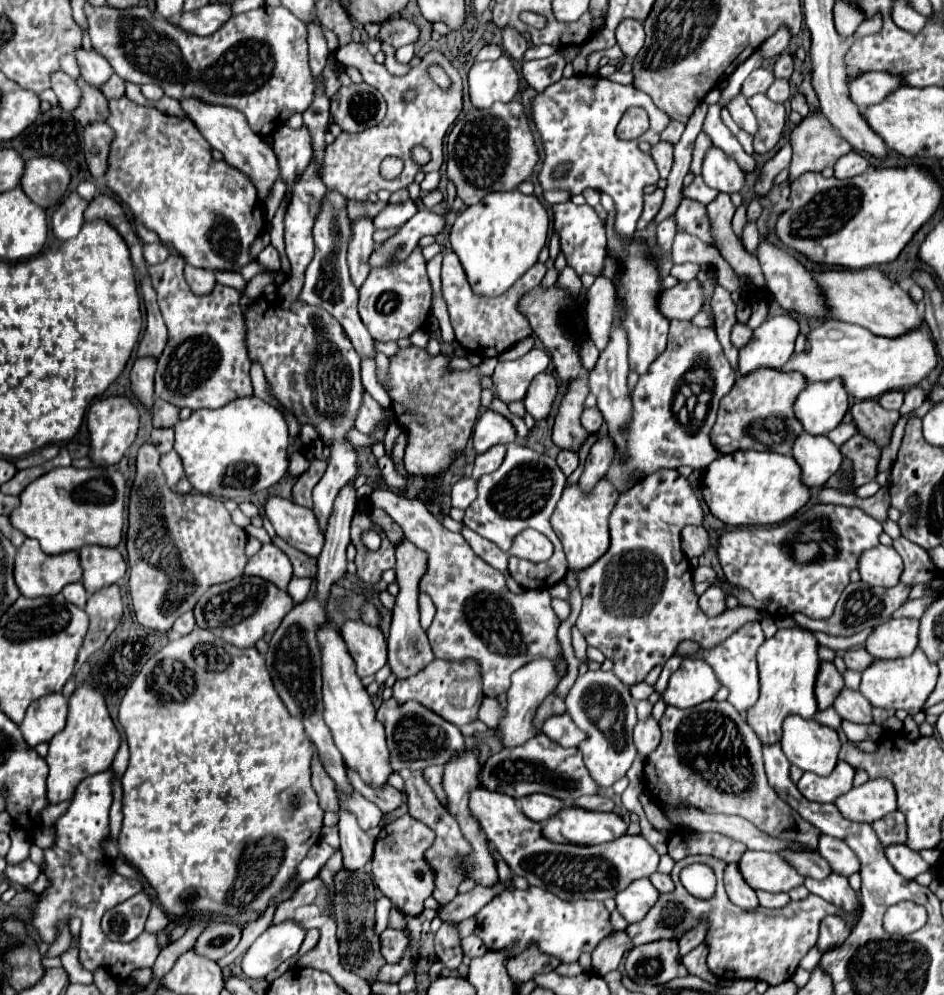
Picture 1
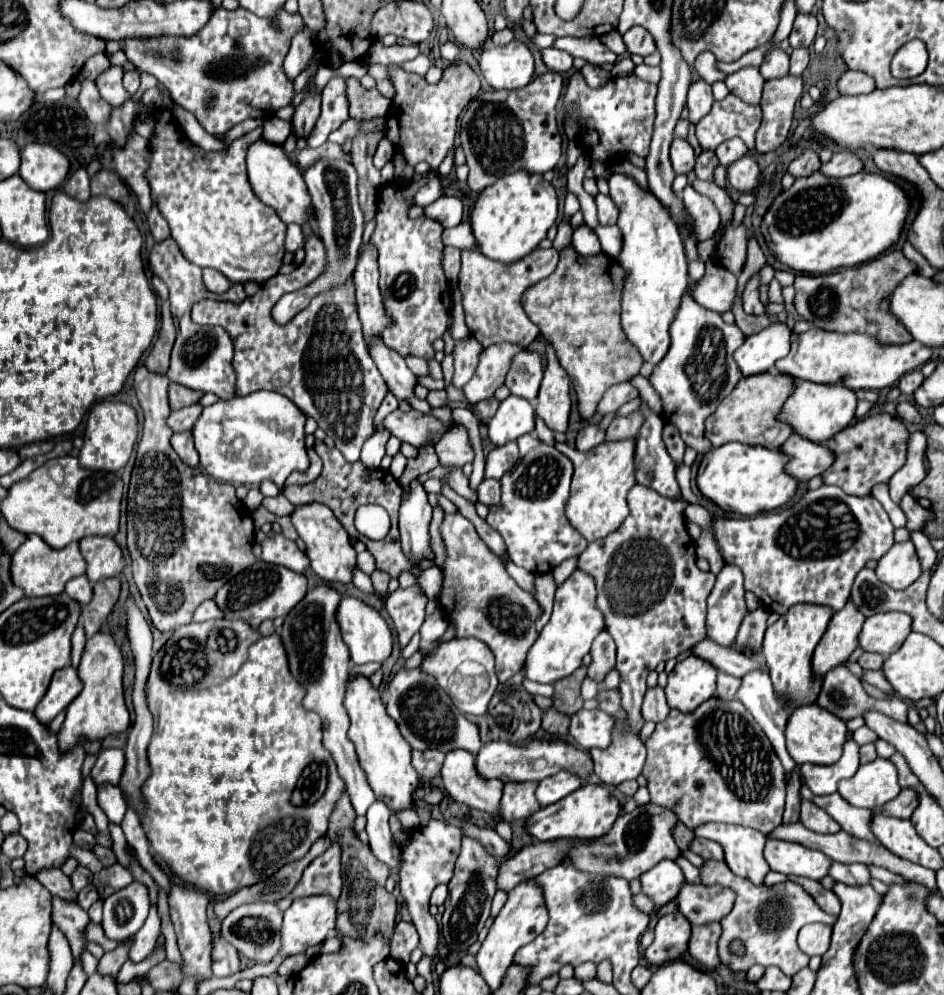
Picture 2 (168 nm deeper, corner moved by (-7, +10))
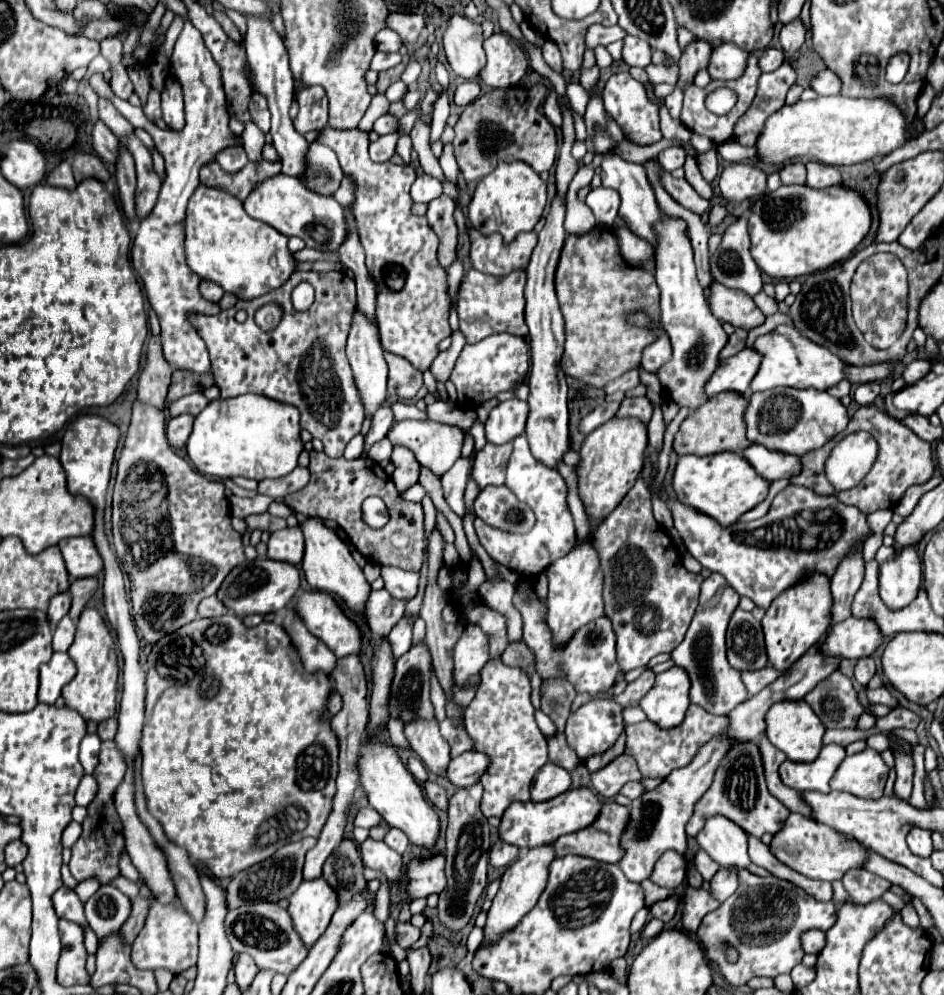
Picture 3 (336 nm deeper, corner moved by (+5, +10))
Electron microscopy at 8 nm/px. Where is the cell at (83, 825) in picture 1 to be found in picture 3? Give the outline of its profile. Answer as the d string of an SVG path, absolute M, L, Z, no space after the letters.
M86 735L80 743L80 763L88 775L94 773L98 765L98 749L100 749L100 739L98 735Z

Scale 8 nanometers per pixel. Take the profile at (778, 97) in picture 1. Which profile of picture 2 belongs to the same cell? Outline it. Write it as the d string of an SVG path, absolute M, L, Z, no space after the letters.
M808 47L794 49L790 55L790 75L802 75L808 61L810 61L810 49Z

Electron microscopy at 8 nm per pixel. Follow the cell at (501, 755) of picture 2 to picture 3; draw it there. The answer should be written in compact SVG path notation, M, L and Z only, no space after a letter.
M476 749L464 751L462 755L452 759L446 779L456 787L470 787L480 783L480 777L486 773L488 765L490 765L490 757L486 753Z

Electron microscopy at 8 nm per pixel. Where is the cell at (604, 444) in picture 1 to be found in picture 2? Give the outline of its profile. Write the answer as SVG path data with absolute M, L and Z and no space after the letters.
M634 411L626 417L616 417L610 427L608 427L608 433L606 433L606 441L620 441L620 439L630 439L630 437L636 437L638 429L642 427L644 423L644 417L640 411Z

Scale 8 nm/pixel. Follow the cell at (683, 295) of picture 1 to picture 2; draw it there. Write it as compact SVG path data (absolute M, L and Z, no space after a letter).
M706 261L704 279L694 285L694 299L710 311L732 311L736 301L736 275L716 261Z

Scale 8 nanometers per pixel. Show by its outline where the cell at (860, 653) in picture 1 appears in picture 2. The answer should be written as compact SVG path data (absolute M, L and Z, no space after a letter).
M864 653L864 655L858 659L858 665L860 665L862 669L878 671L878 669L882 669L882 665L884 665L884 657L878 655L878 653Z

